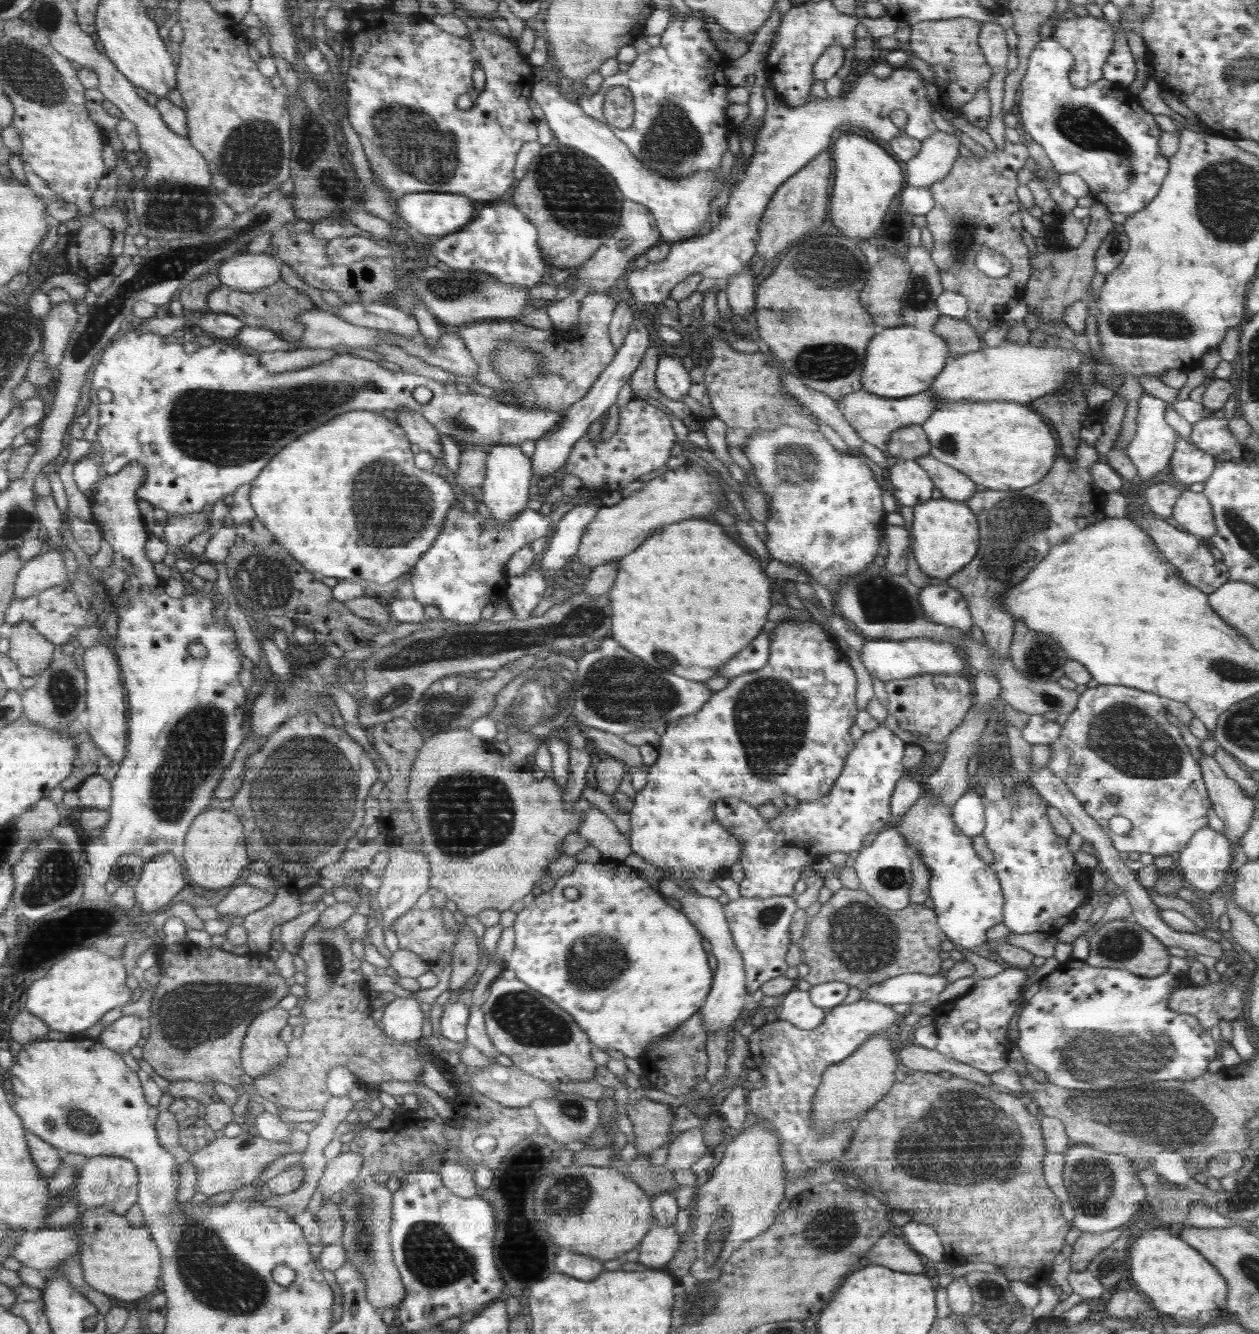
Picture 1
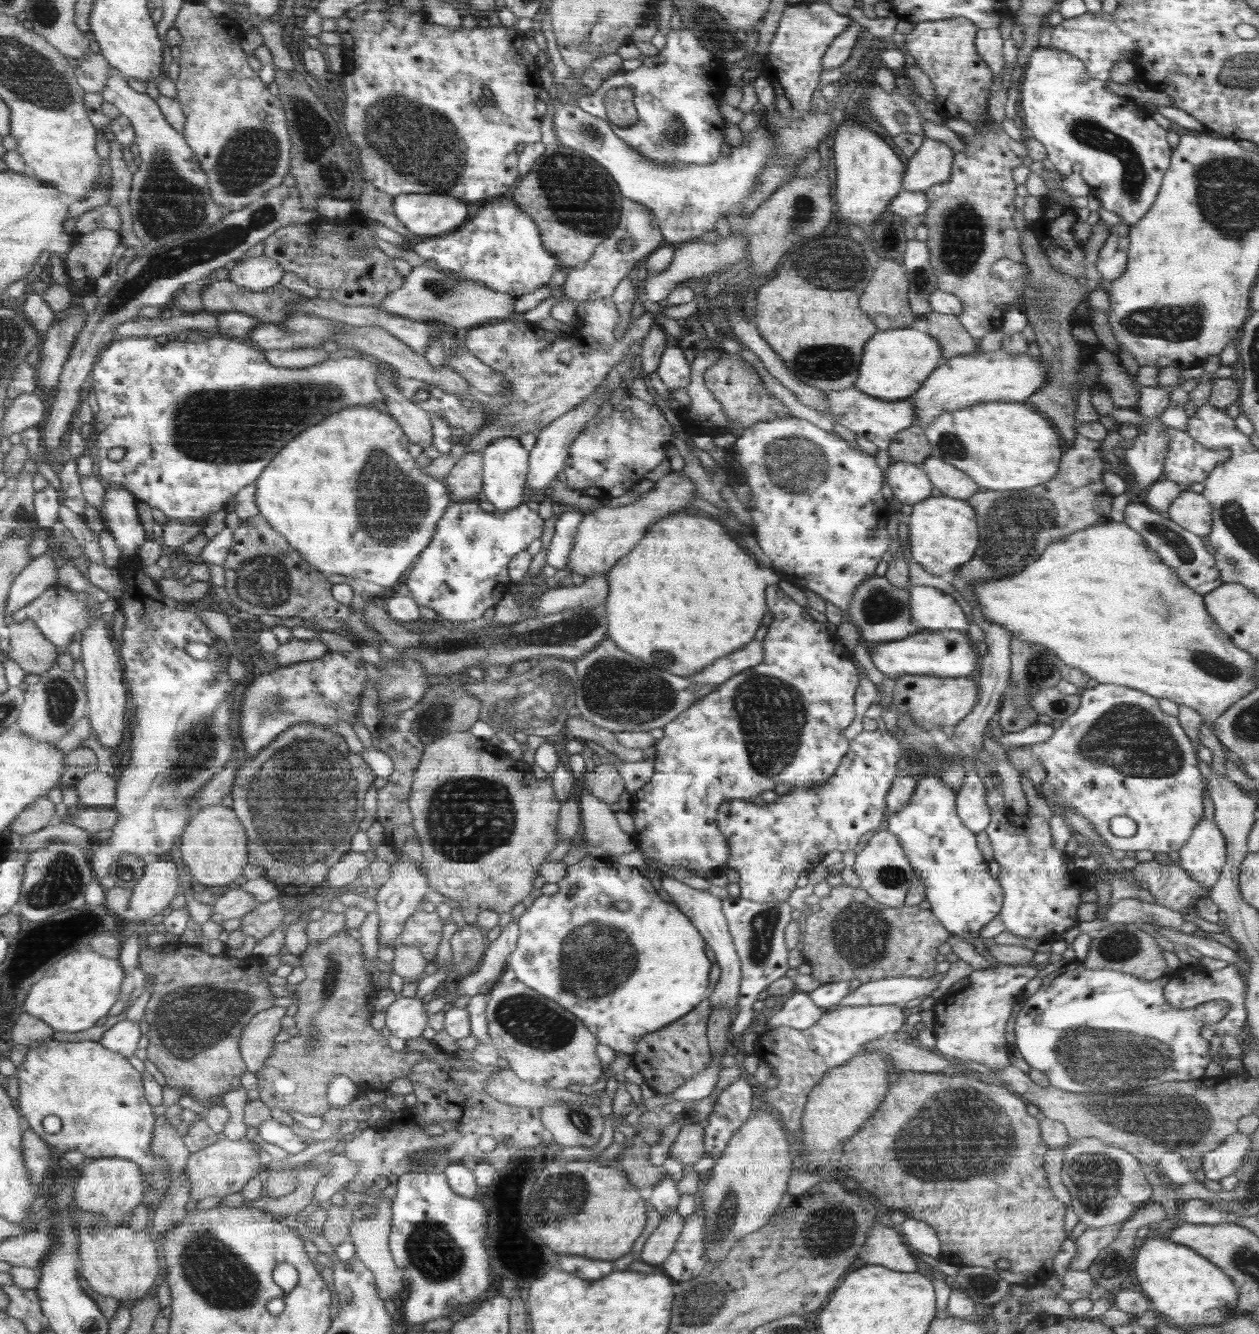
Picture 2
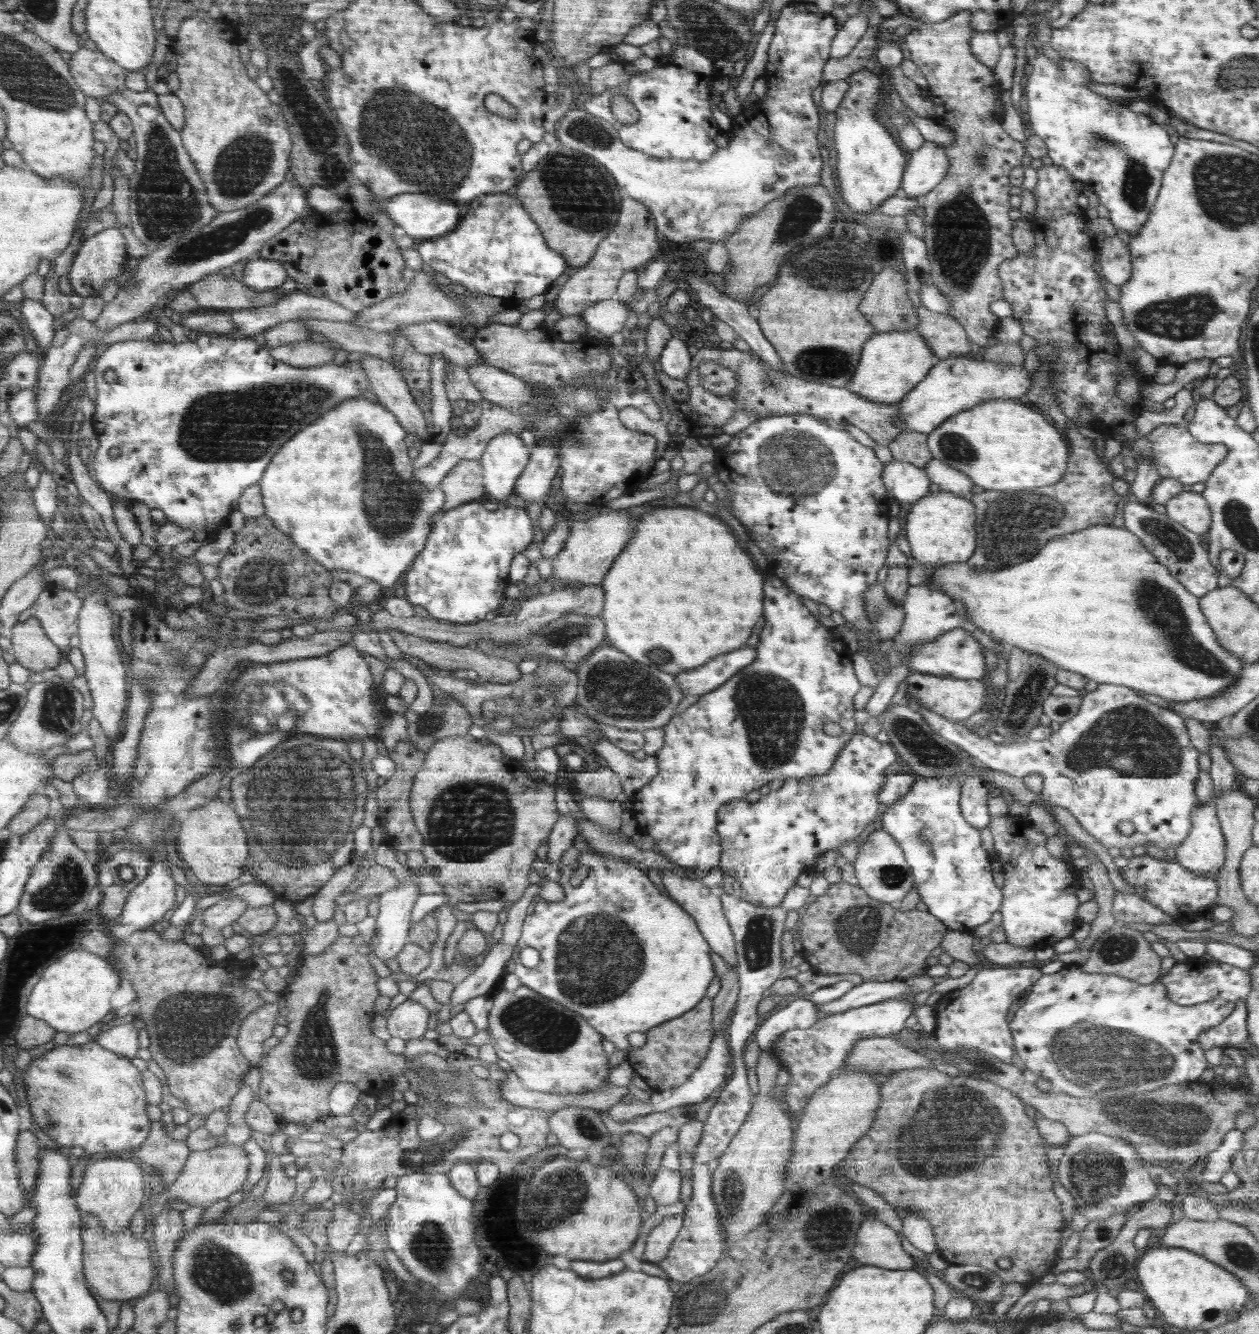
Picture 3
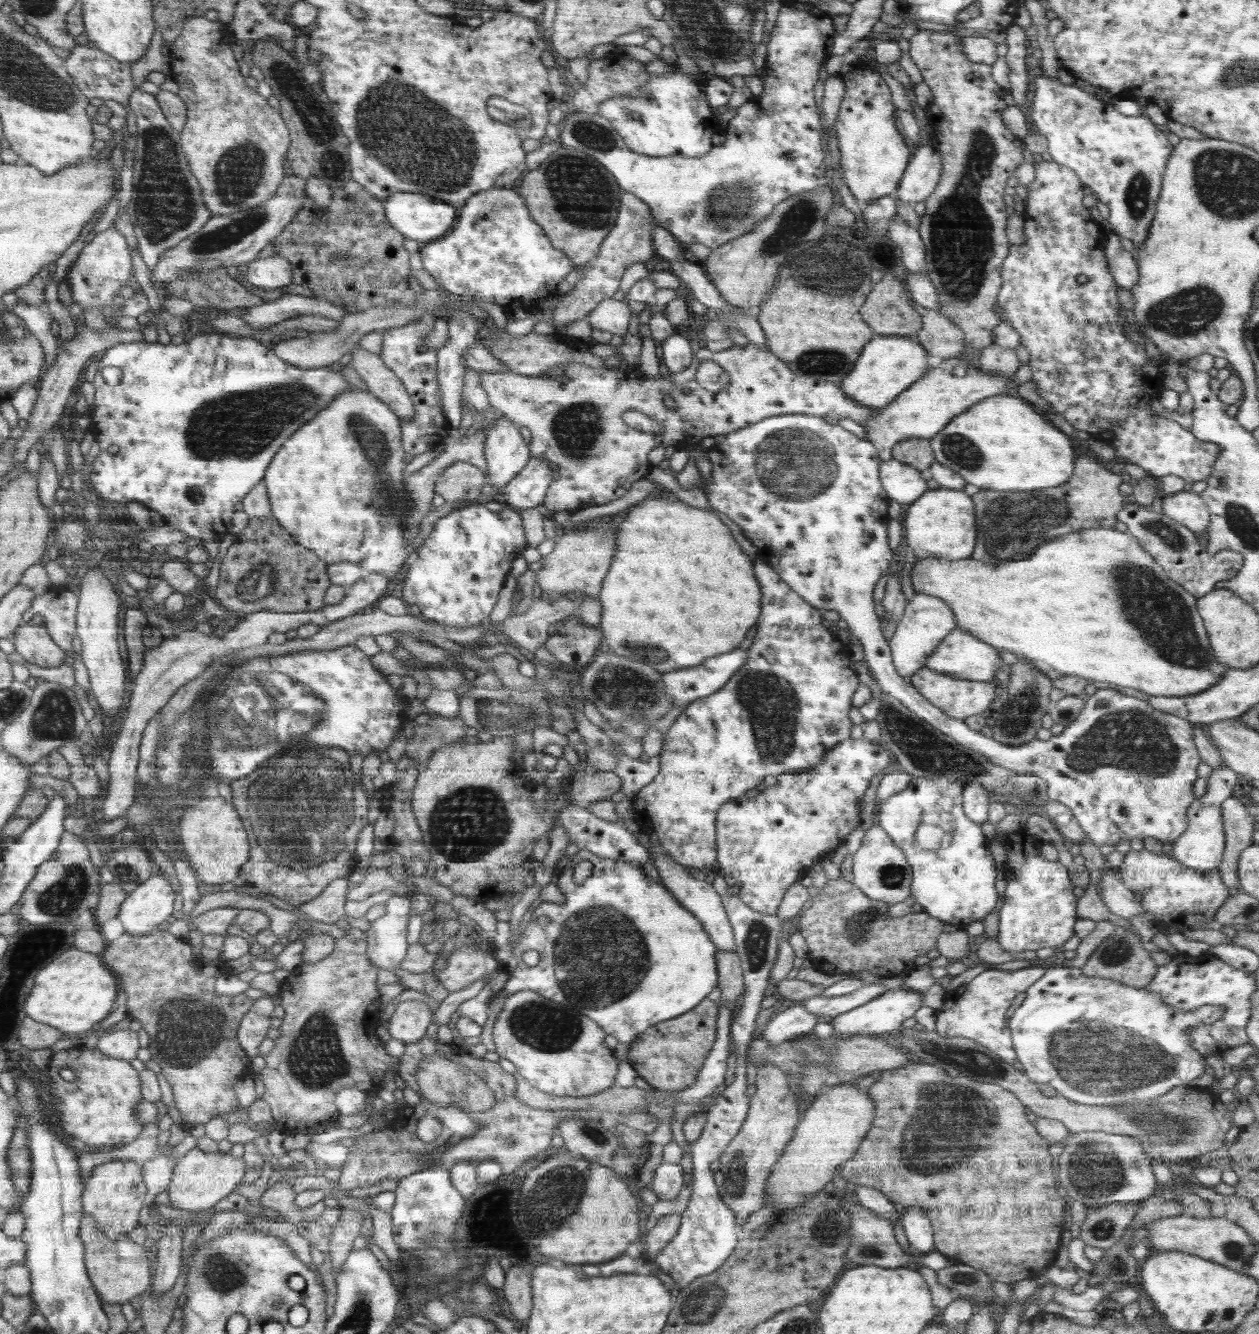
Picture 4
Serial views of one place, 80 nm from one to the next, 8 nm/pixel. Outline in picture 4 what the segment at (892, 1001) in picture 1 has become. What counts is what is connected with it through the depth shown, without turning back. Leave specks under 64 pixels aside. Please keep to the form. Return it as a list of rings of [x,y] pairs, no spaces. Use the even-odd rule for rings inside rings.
[[[868,983],[860,988],[860,990],[844,996],[836,996],[836,998],[832,999],[824,998],[824,996],[816,996],[802,1001],[800,1004],[806,1010],[817,1014],[821,1019],[828,1020],[843,1012],[868,1003],[870,1000],[880,996],[884,991],[887,990],[884,989],[883,985]]]

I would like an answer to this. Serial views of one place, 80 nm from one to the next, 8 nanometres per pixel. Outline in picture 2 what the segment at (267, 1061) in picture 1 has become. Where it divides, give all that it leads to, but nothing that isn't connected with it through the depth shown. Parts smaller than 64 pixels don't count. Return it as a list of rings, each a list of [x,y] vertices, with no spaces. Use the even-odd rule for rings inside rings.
[[[274,1006],[258,1013],[245,1026],[240,1040],[240,1052],[247,1070],[256,1073],[260,1070],[270,1053],[276,1049],[272,1038],[280,1032],[280,1020],[286,1016],[287,1008]]]

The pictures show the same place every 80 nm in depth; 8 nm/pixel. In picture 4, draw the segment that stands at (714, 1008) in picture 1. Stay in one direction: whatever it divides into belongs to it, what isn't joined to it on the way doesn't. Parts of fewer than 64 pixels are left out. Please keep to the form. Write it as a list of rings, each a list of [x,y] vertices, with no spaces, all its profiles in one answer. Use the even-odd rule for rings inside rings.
[[[662,845],[653,847],[654,848],[648,849],[648,855],[650,855],[650,859],[654,861],[658,874],[662,882],[665,882],[668,890],[682,902],[682,906],[697,915],[718,950],[735,951],[736,936],[733,934],[733,925],[729,921],[728,912],[725,908],[722,908],[720,896],[714,892],[714,888],[712,888],[707,881],[702,882],[702,880],[692,878],[683,865],[674,862],[674,859],[662,848]]]

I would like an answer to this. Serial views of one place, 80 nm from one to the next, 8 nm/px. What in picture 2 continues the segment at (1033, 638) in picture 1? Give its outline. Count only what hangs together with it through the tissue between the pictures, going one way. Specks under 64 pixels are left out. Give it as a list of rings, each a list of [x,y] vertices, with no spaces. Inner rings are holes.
[[[1012,636],[1010,643],[1011,650],[1011,673],[1009,676],[1008,690],[1001,703],[1000,719],[998,722],[1004,733],[1021,732],[1028,726],[1036,723],[1038,711],[1028,703],[1028,697],[1039,695],[1041,689],[1055,686],[1061,680],[1061,668],[1064,663],[1051,650],[1043,648],[1033,642],[1024,642]]]

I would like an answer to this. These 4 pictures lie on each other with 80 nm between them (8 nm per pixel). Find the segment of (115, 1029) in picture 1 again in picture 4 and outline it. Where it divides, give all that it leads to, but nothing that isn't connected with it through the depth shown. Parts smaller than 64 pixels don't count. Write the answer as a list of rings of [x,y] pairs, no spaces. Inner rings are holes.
[[[124,1024],[118,1031],[107,1030],[97,1039],[97,1049],[102,1054],[108,1054],[112,1058],[121,1058],[122,1060],[134,1060],[138,1052],[138,1036],[136,1031],[128,1029]]]

